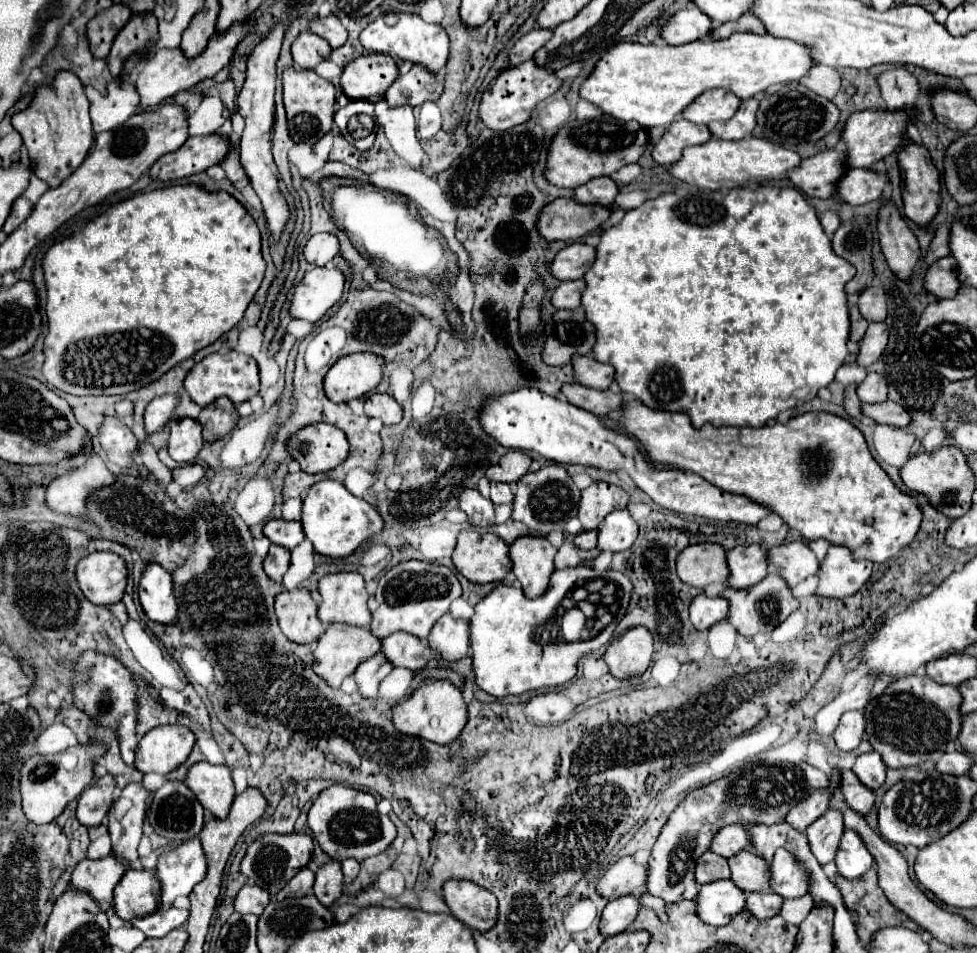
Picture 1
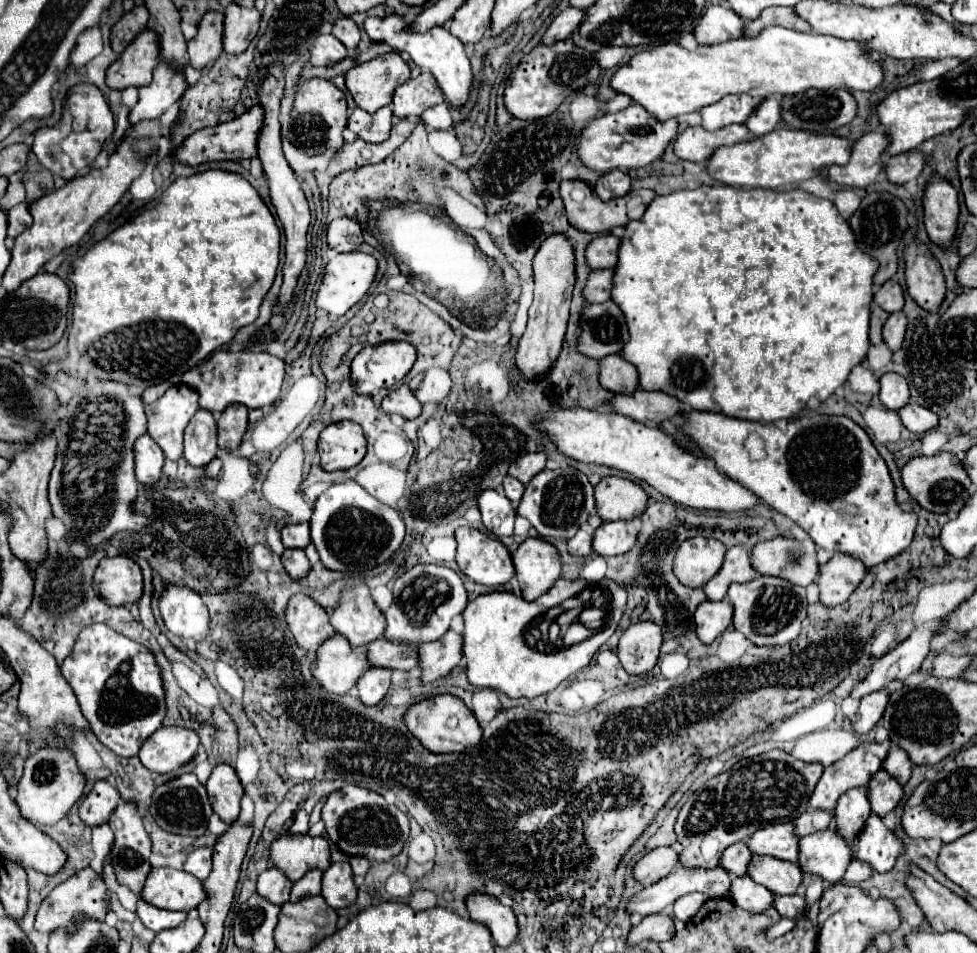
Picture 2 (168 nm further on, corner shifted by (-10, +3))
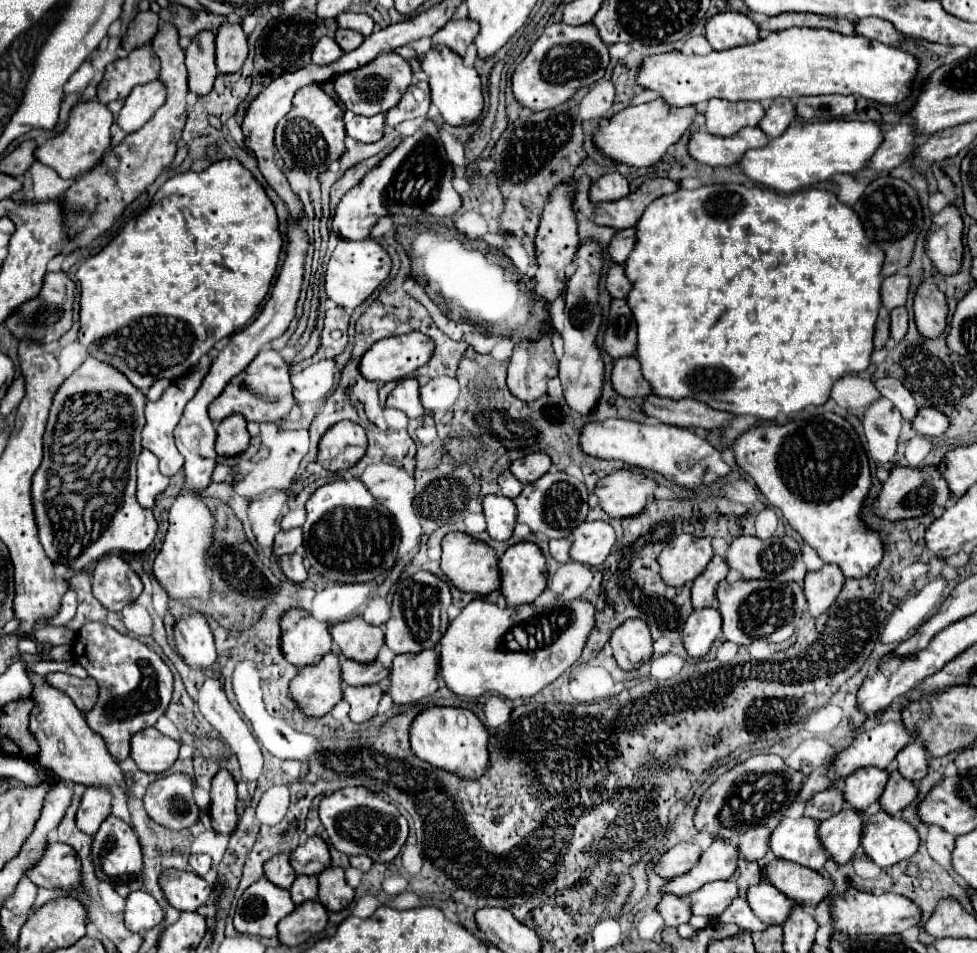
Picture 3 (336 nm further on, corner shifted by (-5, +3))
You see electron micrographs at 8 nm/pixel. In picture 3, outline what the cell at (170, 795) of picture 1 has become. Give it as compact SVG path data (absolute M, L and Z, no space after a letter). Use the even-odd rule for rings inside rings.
M170 774L152 782L144 794L148 816L172 830L182 830L198 822L198 806L192 798L192 778Z

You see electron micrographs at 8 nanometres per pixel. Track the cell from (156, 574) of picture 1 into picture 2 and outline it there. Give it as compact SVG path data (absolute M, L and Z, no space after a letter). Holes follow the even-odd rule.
M167 584L159 596L159 610L165 626L177 636L201 640L209 632L207 608L189 586Z

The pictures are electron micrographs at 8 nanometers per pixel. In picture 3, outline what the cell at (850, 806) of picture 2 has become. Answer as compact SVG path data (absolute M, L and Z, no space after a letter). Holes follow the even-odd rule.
M864 766L854 770L850 776L844 778L844 798L846 804L854 810L866 810L872 802L876 802L888 782L890 772L880 770L874 766Z

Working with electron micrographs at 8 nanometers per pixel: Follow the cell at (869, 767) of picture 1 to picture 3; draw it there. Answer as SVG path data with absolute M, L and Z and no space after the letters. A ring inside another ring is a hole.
M910 742L910 746L898 752L898 758L894 764L904 778L910 778L912 782L920 782L928 772L928 752L924 744Z

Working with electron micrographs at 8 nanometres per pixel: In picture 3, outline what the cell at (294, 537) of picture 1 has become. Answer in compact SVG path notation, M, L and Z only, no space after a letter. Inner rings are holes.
M300 528L288 530L288 532L280 530L274 540L274 556L280 558L284 554L294 554L300 544L302 544L302 530Z

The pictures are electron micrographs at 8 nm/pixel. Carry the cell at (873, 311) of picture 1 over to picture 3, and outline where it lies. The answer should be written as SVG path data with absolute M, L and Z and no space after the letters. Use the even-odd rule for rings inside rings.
M898 272L894 276L884 278L884 282L882 282L882 304L888 310L904 306L906 298L908 298L908 290L910 290L910 276L908 274Z

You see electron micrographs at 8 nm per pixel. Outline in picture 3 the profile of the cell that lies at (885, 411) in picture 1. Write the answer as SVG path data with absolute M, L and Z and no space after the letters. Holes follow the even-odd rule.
M920 408L918 416L912 420L912 428L922 436L942 436L950 426L950 420L932 408Z

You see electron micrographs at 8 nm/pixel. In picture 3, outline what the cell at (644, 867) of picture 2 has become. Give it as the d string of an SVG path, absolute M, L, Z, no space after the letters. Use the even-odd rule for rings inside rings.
M682 842L670 848L654 866L654 870L664 878L676 878L680 874L686 874L700 860L700 856L702 848L696 842Z

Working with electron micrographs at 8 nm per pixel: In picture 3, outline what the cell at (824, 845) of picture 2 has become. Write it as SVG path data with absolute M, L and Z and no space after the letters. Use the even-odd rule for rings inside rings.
M846 808L820 822L820 838L822 844L826 844L830 858L834 858L838 864L850 862L856 848L860 846L862 828L864 814L854 808Z

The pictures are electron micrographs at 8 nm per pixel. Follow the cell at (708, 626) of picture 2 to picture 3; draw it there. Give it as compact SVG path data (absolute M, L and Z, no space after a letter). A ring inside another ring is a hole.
M716 608L694 610L684 624L684 648L692 658L704 658L718 638L722 618Z

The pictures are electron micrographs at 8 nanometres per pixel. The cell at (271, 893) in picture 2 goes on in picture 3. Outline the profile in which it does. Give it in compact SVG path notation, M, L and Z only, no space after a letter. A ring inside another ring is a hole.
M278 854L278 856L270 858L270 862L266 862L266 866L264 866L264 876L270 878L276 886L290 888L296 878L294 868L290 866L290 854Z

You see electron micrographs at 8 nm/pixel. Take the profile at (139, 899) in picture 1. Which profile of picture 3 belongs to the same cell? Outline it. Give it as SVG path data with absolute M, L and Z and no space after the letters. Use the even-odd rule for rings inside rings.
M166 870L160 878L160 886L168 898L168 902L176 910L198 910L212 894L212 886L208 882L186 870Z

